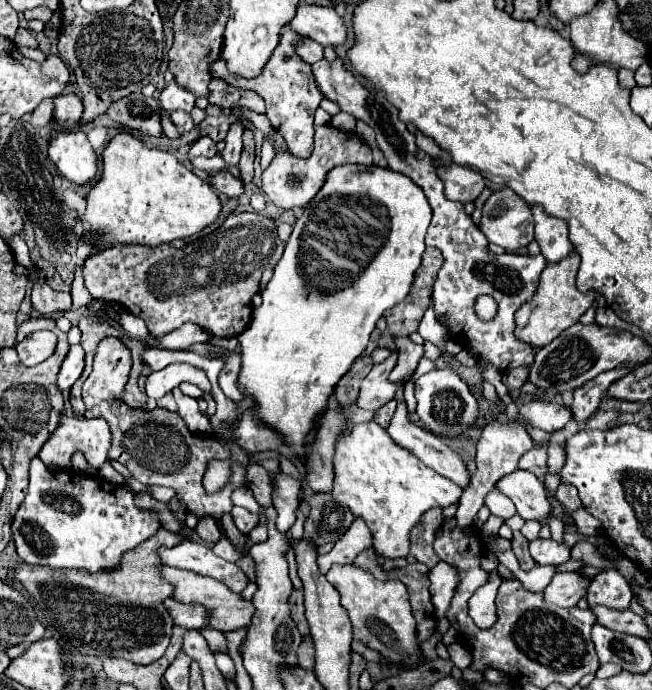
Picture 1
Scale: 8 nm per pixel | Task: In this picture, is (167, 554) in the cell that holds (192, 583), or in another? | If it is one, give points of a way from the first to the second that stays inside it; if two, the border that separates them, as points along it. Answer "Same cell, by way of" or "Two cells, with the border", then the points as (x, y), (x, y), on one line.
Two cells, with the border (164, 565), (190, 570), (191, 572), (201, 574), (201, 576), (214, 578), (225, 584), (233, 592), (240, 593)

